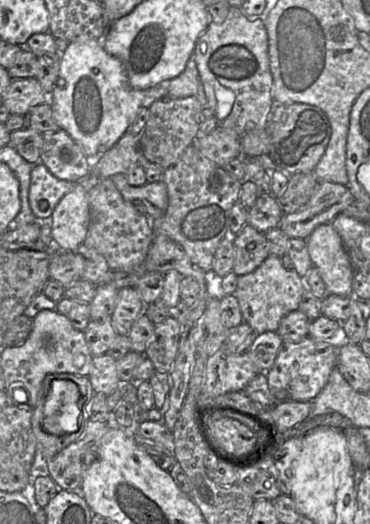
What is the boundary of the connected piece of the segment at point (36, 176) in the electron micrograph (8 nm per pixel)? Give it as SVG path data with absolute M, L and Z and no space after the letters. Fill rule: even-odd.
M32 164L29 186L29 205L38 220L48 218L61 198L78 182L60 180L42 164Z

